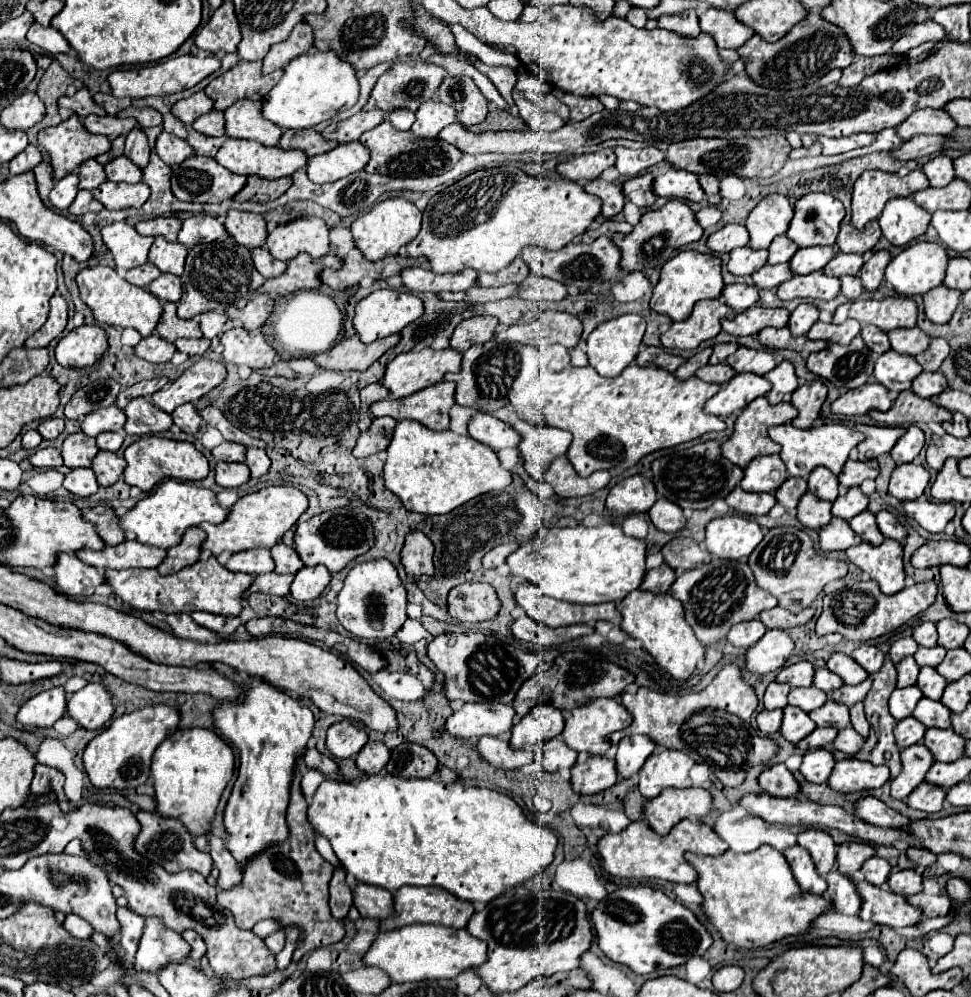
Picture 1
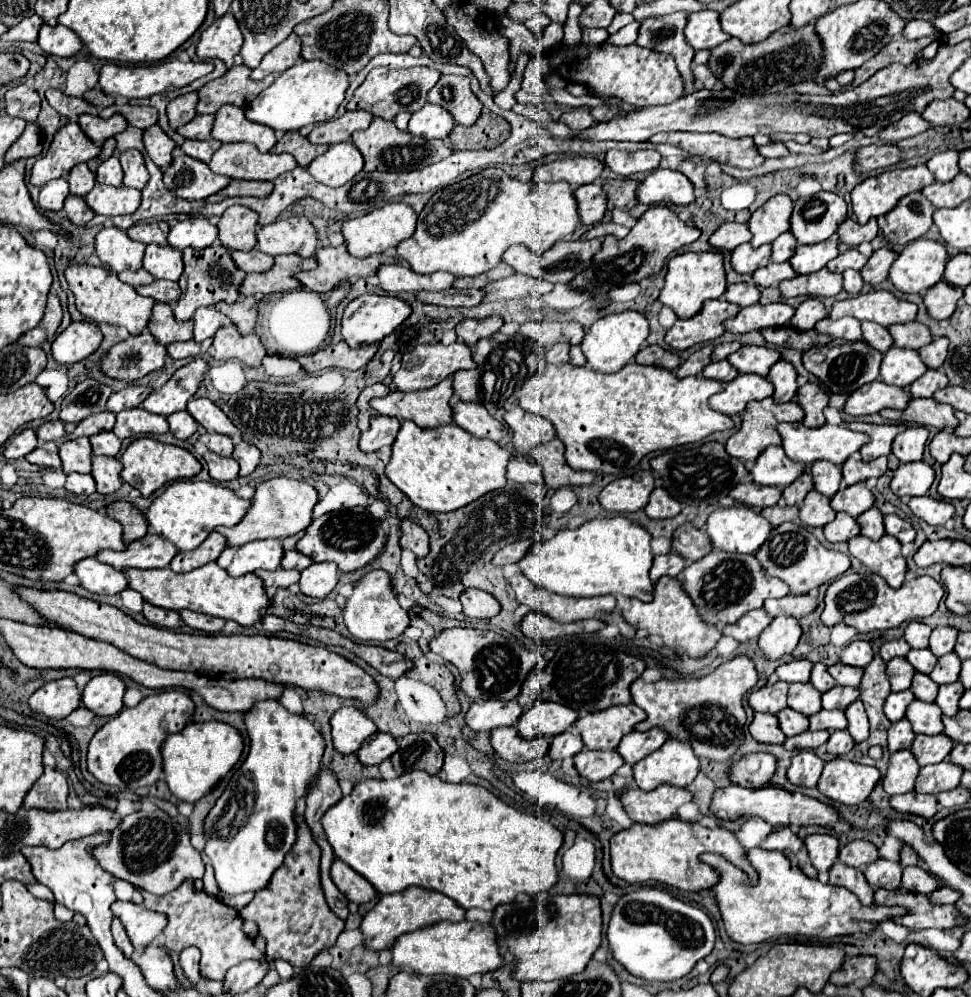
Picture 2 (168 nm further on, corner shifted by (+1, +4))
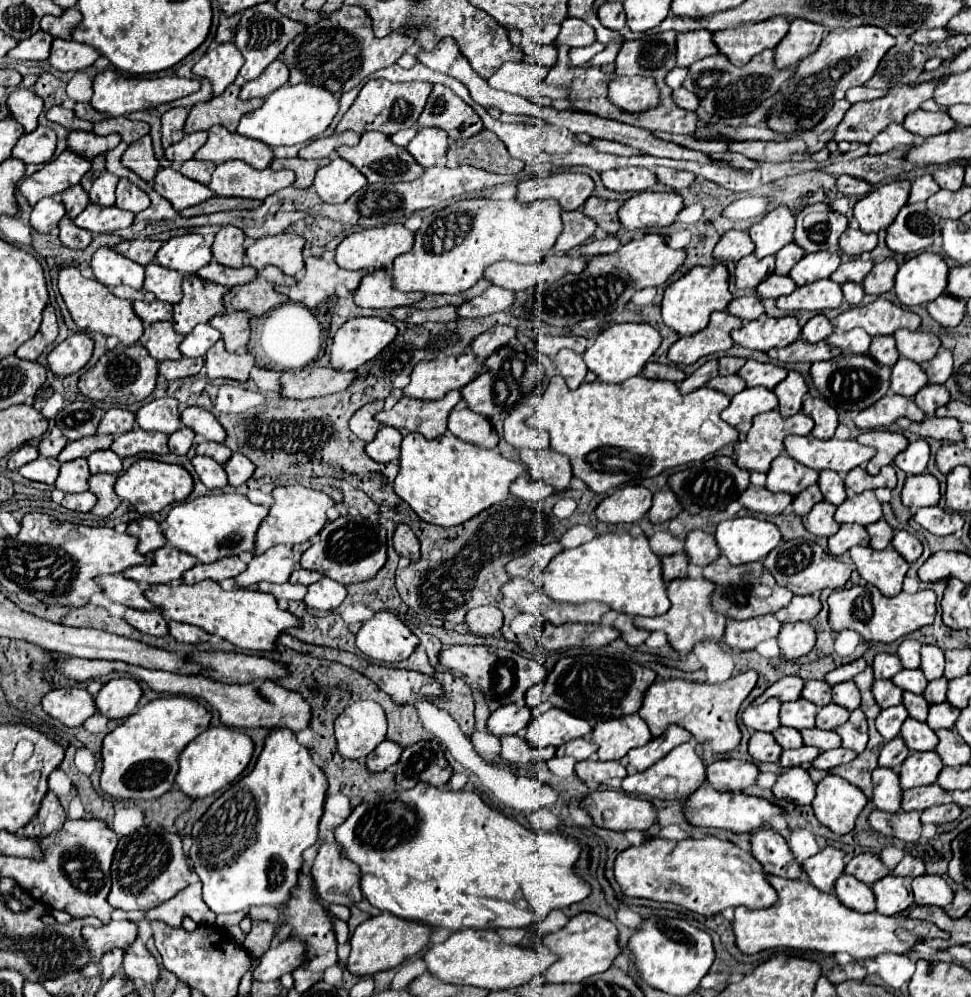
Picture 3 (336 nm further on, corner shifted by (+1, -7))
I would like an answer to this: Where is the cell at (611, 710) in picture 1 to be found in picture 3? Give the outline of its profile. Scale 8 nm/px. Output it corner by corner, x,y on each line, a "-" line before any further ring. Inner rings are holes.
633,713
597,723
591,731
591,741
599,745
599,761
613,761
625,757
633,747
647,745
651,741
651,731
643,719

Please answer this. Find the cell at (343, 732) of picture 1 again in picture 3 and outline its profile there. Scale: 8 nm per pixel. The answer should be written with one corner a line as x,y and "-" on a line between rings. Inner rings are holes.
357,701
335,719
339,755
345,759
367,757
387,733
383,709
373,701

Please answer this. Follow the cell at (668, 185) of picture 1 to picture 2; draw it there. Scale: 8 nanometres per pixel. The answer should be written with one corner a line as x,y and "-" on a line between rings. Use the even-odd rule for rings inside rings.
653,170
637,186
637,202
641,204
675,204
685,206
695,200
693,184
677,170

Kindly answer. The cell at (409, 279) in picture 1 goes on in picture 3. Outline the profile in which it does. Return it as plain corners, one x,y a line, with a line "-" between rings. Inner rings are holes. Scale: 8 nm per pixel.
375,271
363,277
359,289
355,291
355,303
361,307
401,307
413,305
425,299
425,293
403,293
393,287
393,277
385,271

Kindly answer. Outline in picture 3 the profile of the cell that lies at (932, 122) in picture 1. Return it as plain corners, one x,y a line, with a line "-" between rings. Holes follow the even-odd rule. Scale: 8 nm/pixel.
893,123
885,131
881,131
881,135
877,135
877,139
873,139
873,143
869,143
869,155
885,153
885,151
891,151
897,147
911,147
911,145
915,145
915,141
917,141
917,135
909,133
903,125

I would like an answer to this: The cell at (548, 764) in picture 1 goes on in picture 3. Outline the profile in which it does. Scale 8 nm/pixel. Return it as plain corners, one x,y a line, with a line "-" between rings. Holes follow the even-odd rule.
581,737
581,739
573,739
573,741
565,743
565,745
561,745
561,747
557,749
557,755
559,755
559,757
571,755
571,757
575,757
577,761
583,761
583,759
589,759
595,751
597,751
597,745
591,743
591,741
587,741
585,737

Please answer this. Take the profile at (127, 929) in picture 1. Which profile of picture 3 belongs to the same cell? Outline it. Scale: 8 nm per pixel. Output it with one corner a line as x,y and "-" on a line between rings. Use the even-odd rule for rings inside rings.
113,949
113,951
107,951
103,957
101,957
101,969
103,969
103,979
109,979
113,973
123,973
123,949

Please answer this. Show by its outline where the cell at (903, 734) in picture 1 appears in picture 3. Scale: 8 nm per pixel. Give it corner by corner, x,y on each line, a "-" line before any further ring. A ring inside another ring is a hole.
897,735
889,743
885,743
885,747
883,747
881,755
879,755
879,765
889,767
889,769
897,769
907,757
909,757
909,749
905,747
903,737

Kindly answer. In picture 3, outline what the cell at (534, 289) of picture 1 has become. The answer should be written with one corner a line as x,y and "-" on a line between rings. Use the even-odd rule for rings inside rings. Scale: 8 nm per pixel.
489,287
479,297
463,303
459,307
459,317
485,317
491,313
499,313
511,309
515,303
515,293
503,287

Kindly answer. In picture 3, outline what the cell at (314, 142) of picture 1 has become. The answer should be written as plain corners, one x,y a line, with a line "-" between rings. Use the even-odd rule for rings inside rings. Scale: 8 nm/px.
293,157
293,159
275,159
271,163
271,169
291,169
297,175
297,181
293,183
293,187
309,187
313,183
315,171
323,165
327,165
331,159
301,159
301,157

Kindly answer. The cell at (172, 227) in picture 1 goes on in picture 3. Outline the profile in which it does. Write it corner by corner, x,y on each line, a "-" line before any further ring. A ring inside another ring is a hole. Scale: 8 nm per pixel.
135,239
135,241
121,241
115,249
125,255
131,261
137,261
139,265
149,265
155,261
157,251
161,249
163,241
153,239

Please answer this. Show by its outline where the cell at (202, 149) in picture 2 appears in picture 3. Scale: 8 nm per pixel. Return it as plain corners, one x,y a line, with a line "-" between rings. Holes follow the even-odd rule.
189,159
189,161
185,161
183,165
181,165
181,173
185,175
185,177
189,177
189,179
197,179
199,183
209,183
209,179
211,179
211,173
213,173
213,169
215,169
215,165
211,163
211,161
197,161
197,159

